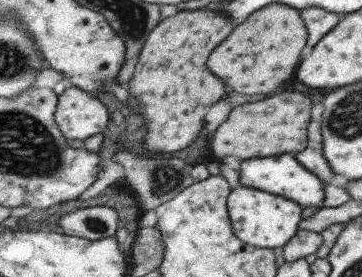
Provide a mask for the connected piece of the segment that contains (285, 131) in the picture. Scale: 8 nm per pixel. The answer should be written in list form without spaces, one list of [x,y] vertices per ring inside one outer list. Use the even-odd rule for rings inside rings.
[[[282,92],[266,100],[240,104],[214,130],[214,136],[210,140],[210,150],[216,158],[230,156],[232,150],[232,156],[240,161],[300,152],[307,142],[306,126],[310,122],[310,106],[312,106],[310,100],[298,92]]]

